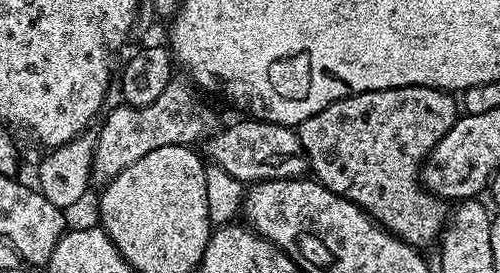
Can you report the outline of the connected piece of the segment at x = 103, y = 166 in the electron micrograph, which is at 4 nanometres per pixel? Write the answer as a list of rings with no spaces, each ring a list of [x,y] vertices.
[[[175,76],[165,92],[161,92],[161,96],[153,100],[153,104],[119,104],[97,131],[90,181],[95,184],[112,182],[117,176],[121,176],[121,172],[125,172],[125,168],[129,168],[129,164],[137,164],[141,156],[153,152],[153,148],[191,146],[210,138],[220,129],[221,121],[199,97],[200,91],[186,77]]]

